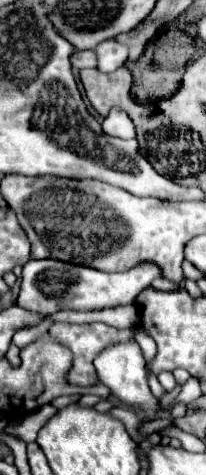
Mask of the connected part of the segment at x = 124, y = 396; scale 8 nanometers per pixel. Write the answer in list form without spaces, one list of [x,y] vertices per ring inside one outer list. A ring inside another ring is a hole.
[[[136,342],[116,344],[112,348],[106,348],[94,360],[94,366],[96,366],[100,382],[110,388],[112,396],[116,396],[122,404],[126,404],[126,406],[142,412],[148,418],[156,416],[156,412],[158,412],[158,398],[148,388],[148,374],[146,374],[146,368],[144,368],[144,358],[142,358],[140,346]]]

